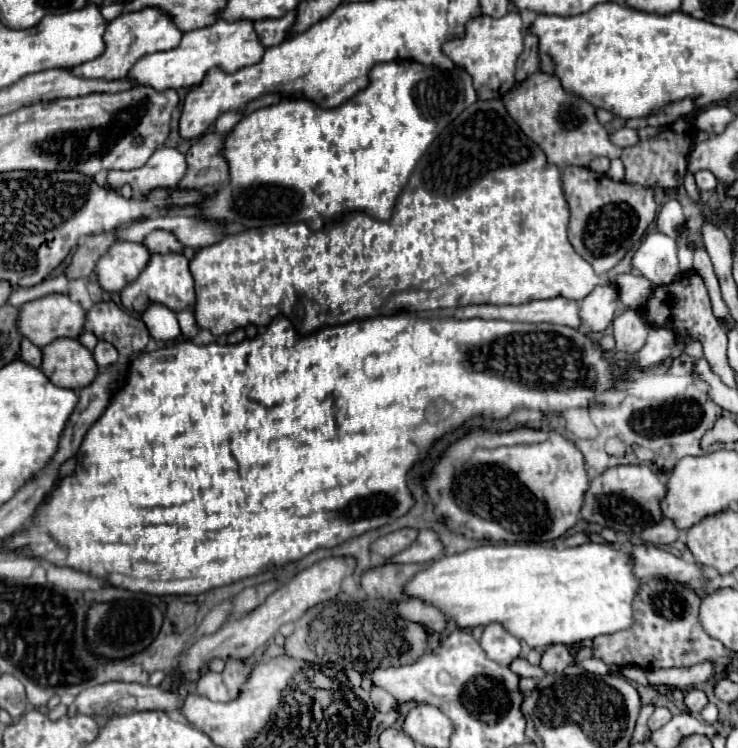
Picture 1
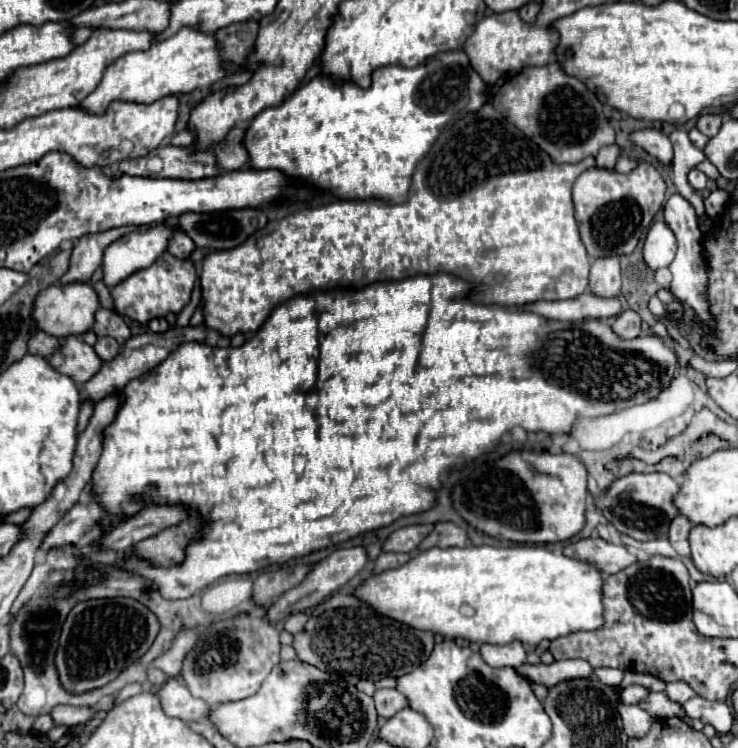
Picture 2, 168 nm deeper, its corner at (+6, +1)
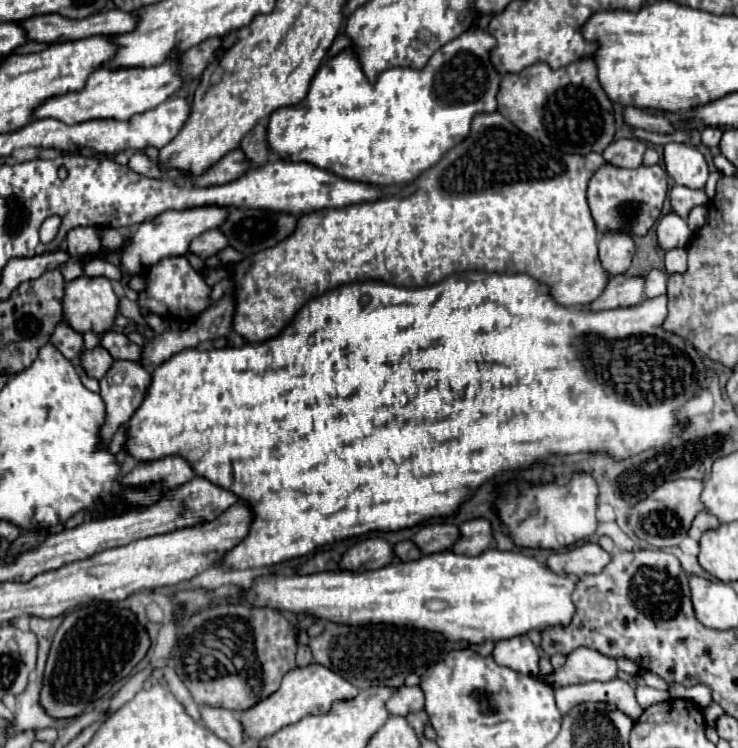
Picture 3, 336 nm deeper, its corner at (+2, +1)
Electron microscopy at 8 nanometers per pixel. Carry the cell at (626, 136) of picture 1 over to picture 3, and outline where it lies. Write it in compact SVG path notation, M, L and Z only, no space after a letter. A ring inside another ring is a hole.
M668 142L664 146L664 166L674 182L686 188L704 188L710 174L704 156L680 142Z

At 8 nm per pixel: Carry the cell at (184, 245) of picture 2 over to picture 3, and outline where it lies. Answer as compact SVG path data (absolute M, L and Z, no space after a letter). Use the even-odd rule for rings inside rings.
M208 230L208 232L196 236L190 242L190 252L196 254L196 256L200 256L202 260L206 260L206 254L208 256L214 256L216 252L220 252L226 246L228 246L226 236L220 230Z

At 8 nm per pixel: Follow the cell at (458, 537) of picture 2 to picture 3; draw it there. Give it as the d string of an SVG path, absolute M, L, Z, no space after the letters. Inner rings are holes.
M482 518L468 520L468 522L460 524L458 528L460 528L460 536L454 542L454 546L450 548L450 552L474 556L492 546L492 528L490 528L488 520L482 520Z

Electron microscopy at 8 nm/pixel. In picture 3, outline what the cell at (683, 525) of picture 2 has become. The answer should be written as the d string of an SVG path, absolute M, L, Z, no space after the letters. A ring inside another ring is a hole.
M700 512L700 514L694 518L694 522L692 522L690 530L688 530L688 536L694 538L694 540L698 540L698 538L704 534L704 530L716 528L718 524L720 524L720 522L718 522L714 516L710 516L710 514L706 514L706 512Z

